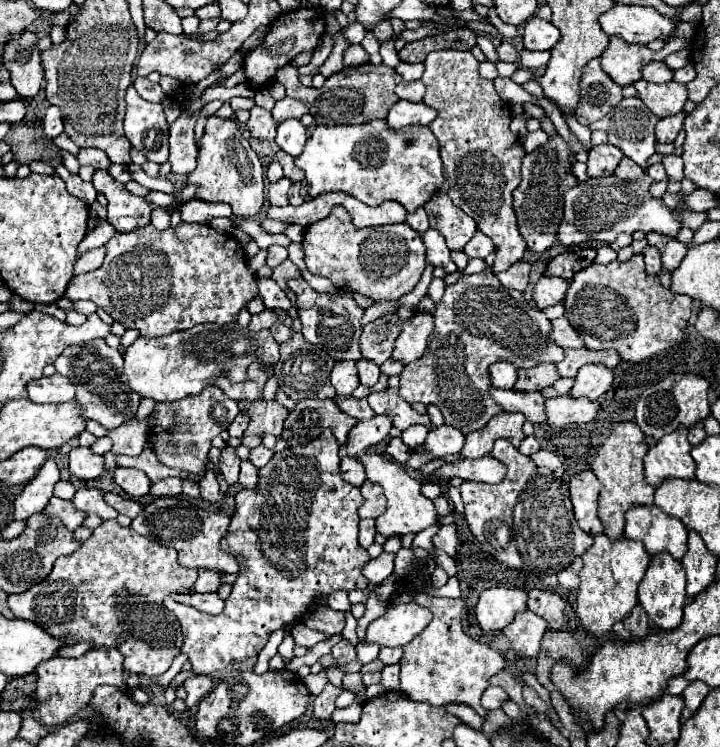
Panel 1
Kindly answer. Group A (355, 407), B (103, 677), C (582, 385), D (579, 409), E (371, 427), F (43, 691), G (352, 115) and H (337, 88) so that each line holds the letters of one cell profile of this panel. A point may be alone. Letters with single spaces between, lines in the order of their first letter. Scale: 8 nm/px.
A
B F
C
D
E
G H

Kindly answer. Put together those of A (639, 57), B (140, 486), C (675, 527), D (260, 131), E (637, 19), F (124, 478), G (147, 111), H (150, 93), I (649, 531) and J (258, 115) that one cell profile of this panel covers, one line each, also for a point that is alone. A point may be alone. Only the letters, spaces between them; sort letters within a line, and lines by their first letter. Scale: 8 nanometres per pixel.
A
B F
C I
D J
E
G
H

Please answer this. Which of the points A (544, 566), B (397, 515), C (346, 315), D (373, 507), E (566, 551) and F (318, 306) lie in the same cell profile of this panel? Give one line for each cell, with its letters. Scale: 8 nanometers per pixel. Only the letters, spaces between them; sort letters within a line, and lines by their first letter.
A E
B
C F
D

